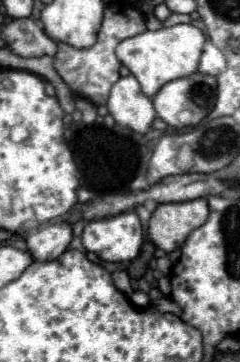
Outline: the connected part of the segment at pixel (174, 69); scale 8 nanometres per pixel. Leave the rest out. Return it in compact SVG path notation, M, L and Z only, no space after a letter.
M176 24L170 28L160 28L156 32L146 30L138 36L122 40L116 46L116 56L136 76L142 92L148 98L152 98L152 96L156 96L158 88L162 88L162 84L176 80L176 78L192 76L198 70L198 60L200 60L204 42L206 42L206 38L200 28L196 28L192 24Z

